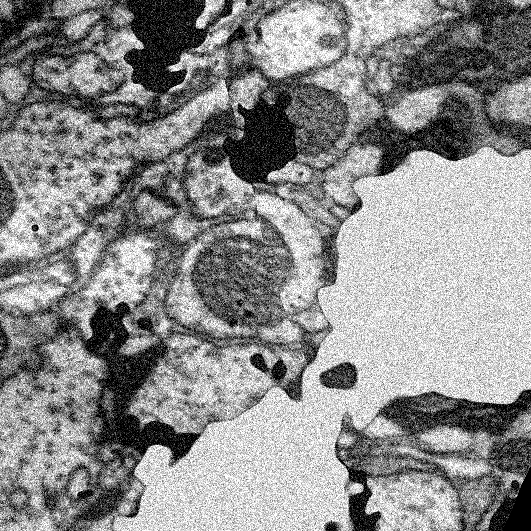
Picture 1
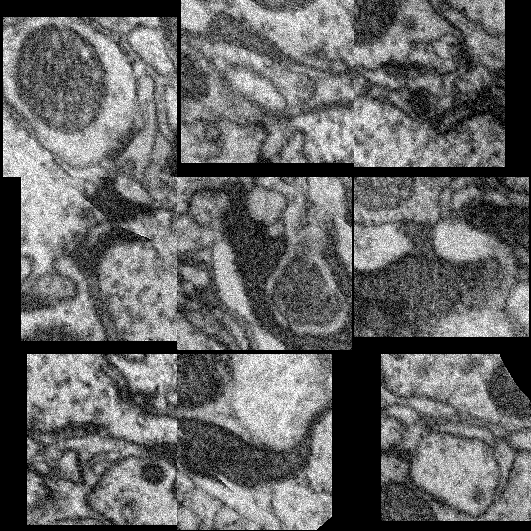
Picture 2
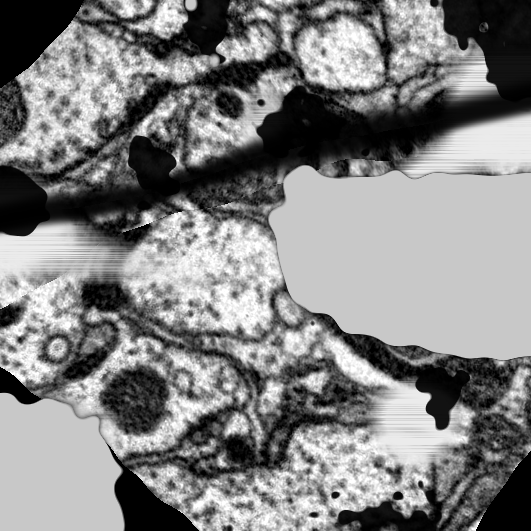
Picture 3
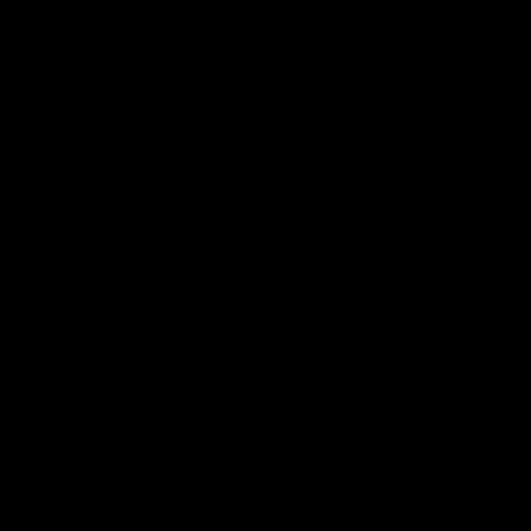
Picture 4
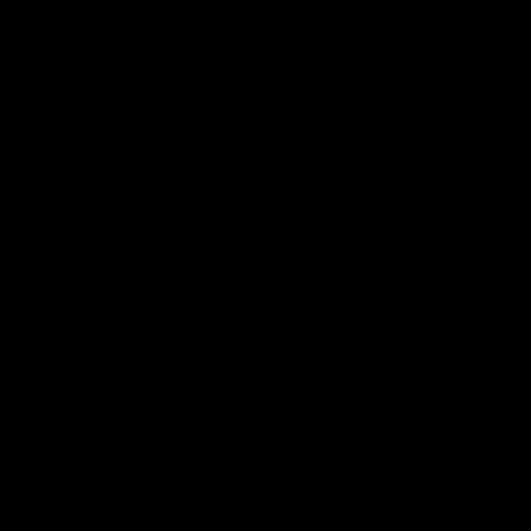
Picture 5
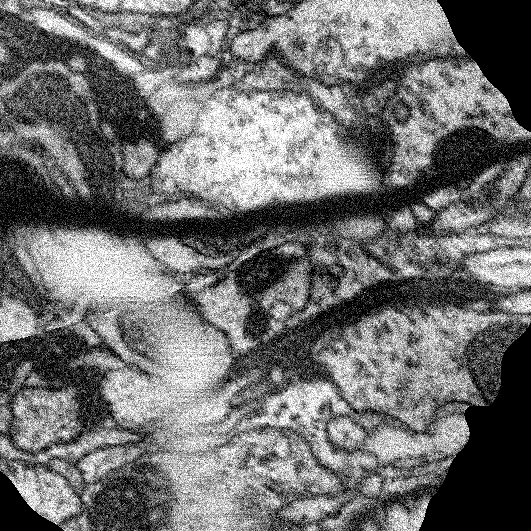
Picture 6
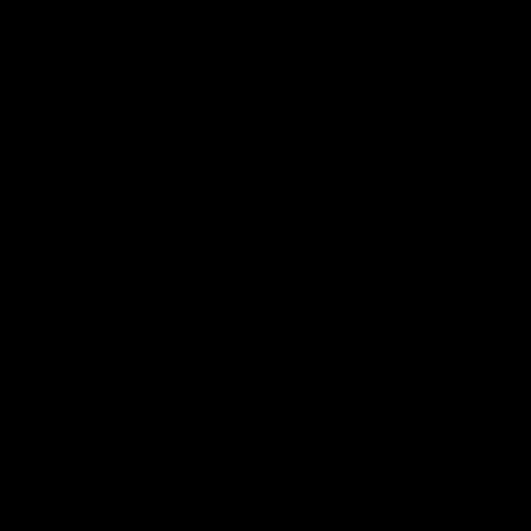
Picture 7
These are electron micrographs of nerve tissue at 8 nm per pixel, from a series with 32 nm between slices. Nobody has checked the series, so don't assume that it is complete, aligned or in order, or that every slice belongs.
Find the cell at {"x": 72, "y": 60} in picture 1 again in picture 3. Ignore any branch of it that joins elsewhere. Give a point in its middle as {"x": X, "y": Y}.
{"x": 126, "y": 0}

